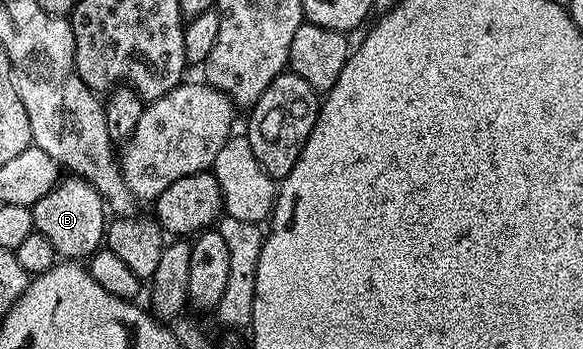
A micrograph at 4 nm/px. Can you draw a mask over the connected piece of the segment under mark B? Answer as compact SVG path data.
M73 175L59 180L44 199L40 199L33 205L34 227L48 243L52 243L55 254L62 259L89 258L98 252L103 244L108 228L108 209L102 200L102 196L95 189Z

